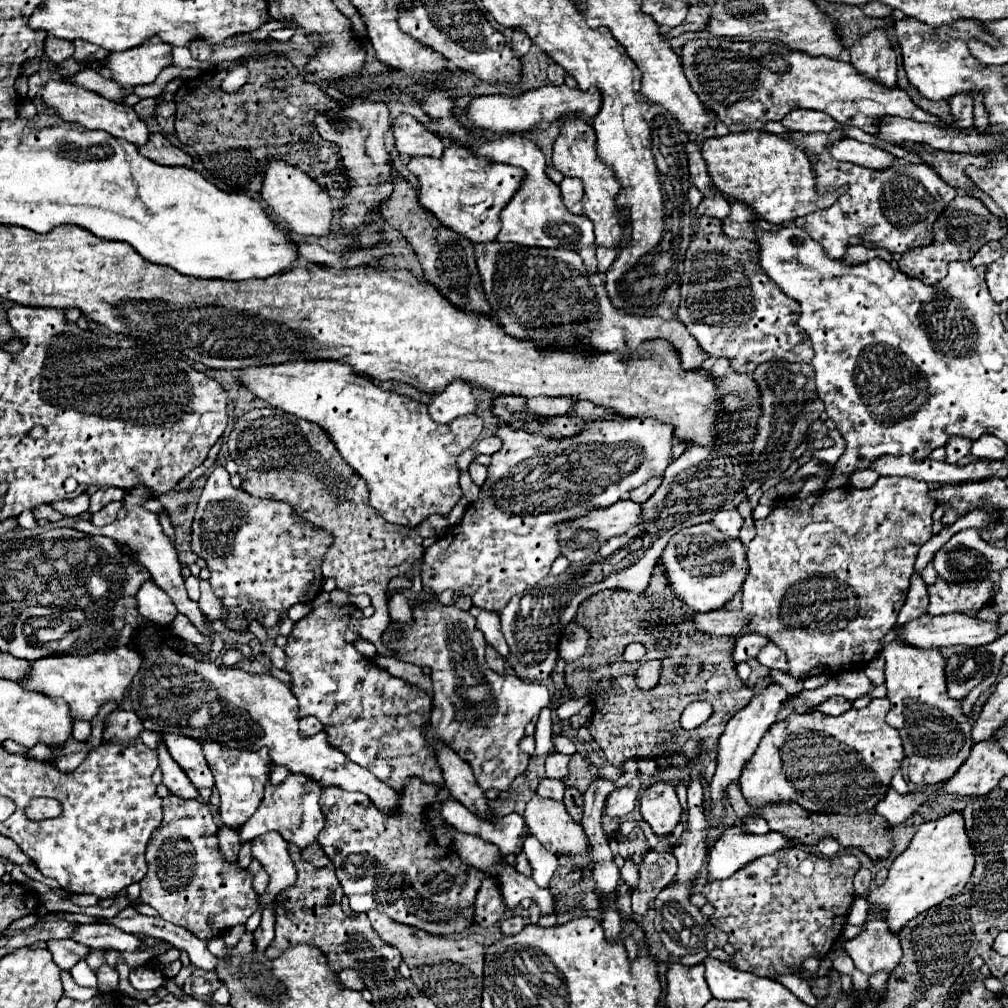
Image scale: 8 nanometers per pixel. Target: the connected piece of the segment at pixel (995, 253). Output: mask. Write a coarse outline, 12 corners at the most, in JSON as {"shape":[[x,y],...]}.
{"shape":[[1000,241],[988,243],[970,259],[970,263],[990,265],[1002,255]]}

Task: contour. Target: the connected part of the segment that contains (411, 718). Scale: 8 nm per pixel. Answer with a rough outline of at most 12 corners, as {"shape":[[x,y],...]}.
{"shape":[[326,603],[294,623],[296,717],[398,793],[442,789],[432,697],[346,643]]}

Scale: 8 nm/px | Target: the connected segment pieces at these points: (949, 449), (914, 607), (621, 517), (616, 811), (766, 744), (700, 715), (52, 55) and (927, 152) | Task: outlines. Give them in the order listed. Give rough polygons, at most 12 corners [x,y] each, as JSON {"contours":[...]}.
{"contours":[[[952,437],[946,445],[946,461],[958,463],[970,453],[972,441]],[[920,573],[910,579],[897,625],[925,614],[927,585]],[[616,501],[558,523],[560,551],[584,561],[640,525],[640,505]],[[636,777],[626,787],[608,795],[606,811],[622,817],[636,807],[642,781]],[[884,697],[772,725],[756,809],[874,813],[904,759]],[[694,701],[680,717],[682,729],[696,729],[712,715],[708,701]],[[48,35],[46,57],[60,63],[74,55],[72,41]],[[908,141],[900,145],[928,163],[948,185],[972,191],[966,167],[988,167],[980,153],[936,151]]]}

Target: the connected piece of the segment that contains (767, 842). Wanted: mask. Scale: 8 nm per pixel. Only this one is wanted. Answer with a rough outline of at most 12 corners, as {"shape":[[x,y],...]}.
{"shape":[[730,827],[710,851],[708,879],[728,879],[750,861],[786,849],[780,833]]}

